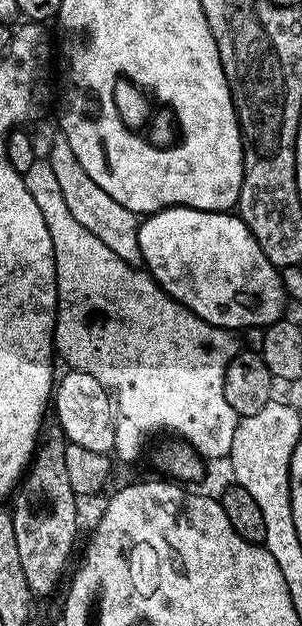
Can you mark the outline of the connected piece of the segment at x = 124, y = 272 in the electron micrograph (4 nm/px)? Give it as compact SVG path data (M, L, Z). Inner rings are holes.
M57 139L57 142L49 149L49 161L37 159L31 166L31 169L24 173L25 186L27 191L31 191L31 199L35 199L35 204L43 215L47 223L47 231L51 231L51 247L55 255L55 275L57 276L57 326L53 332L53 343L55 353L58 358L66 361L70 370L78 369L87 375L95 375L99 383L109 390L115 398L115 412L117 414L117 430L115 431L115 443L113 444L113 453L118 461L133 461L141 453L141 448L145 445L145 440L152 433L157 433L160 429L166 429L166 434L184 441L190 445L200 457L212 459L212 457L228 458L231 451L231 439L235 439L235 427L239 420L237 413L227 403L223 383L225 382L225 368L231 363L231 359L239 352L239 345L232 332L228 329L221 329L217 325L207 323L199 319L185 305L180 305L176 297L167 297L165 292L157 286L157 282L149 276L144 268L132 269L133 264L141 261L141 252L139 251L139 235L137 226L139 224L138 214L127 211L83 167L79 167L79 159L75 159L75 151L71 151L71 143L64 139Z

